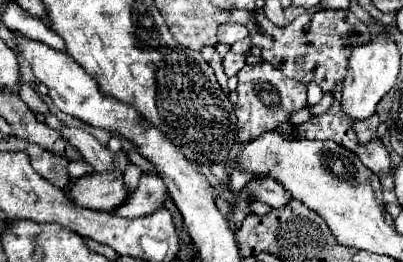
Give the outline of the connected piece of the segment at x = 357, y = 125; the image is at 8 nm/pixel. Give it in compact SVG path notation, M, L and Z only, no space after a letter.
M378 114L368 118L368 122L354 122L354 130L358 134L360 144L368 144L370 140L378 140L376 138L376 128L378 128Z

